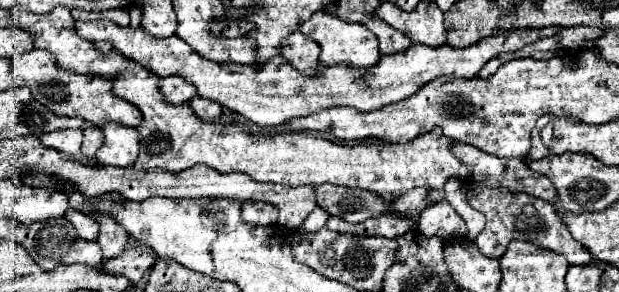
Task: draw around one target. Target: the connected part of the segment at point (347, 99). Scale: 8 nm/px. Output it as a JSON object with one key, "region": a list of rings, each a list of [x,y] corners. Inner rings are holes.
{"region":[[[97,20],[97,22],[77,22],[75,30],[81,38],[89,42],[111,42],[113,48],[117,48],[127,58],[139,62],[159,78],[165,76],[181,76],[189,80],[197,92],[203,98],[209,98],[213,102],[219,102],[227,106],[233,112],[243,114],[247,120],[259,124],[259,126],[279,126],[289,118],[295,116],[307,116],[325,108],[333,106],[353,106],[361,112],[379,110],[381,106],[399,102],[411,94],[415,94],[425,82],[437,78],[437,76],[455,76],[455,78],[475,78],[477,72],[497,54],[521,50],[523,46],[539,40],[549,38],[551,34],[557,34],[563,26],[549,26],[549,28],[531,28],[531,30],[507,30],[503,34],[493,34],[487,38],[481,38],[479,42],[467,46],[467,48],[453,48],[453,46],[423,46],[413,44],[403,54],[393,56],[381,56],[377,66],[369,70],[355,70],[347,68],[345,64],[335,66],[321,66],[317,74],[307,76],[299,74],[283,56],[271,58],[267,64],[261,66],[259,72],[255,72],[255,66],[247,64],[235,64],[235,62],[213,62],[203,56],[199,56],[195,50],[191,50],[181,38],[169,36],[169,38],[155,38],[147,30],[131,30],[117,26],[109,20]]]}

